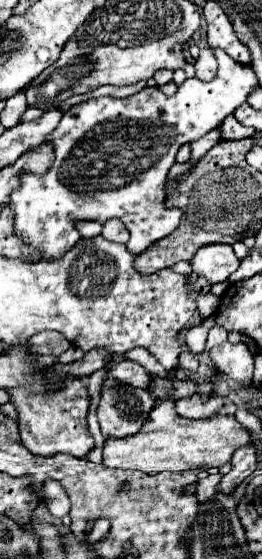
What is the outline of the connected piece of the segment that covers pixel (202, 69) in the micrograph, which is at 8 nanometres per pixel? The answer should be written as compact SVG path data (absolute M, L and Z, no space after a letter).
M202 49L198 59L194 61L194 67L196 67L196 77L200 81L212 81L216 77L216 71L218 71L218 61L216 57L212 55L212 49Z

